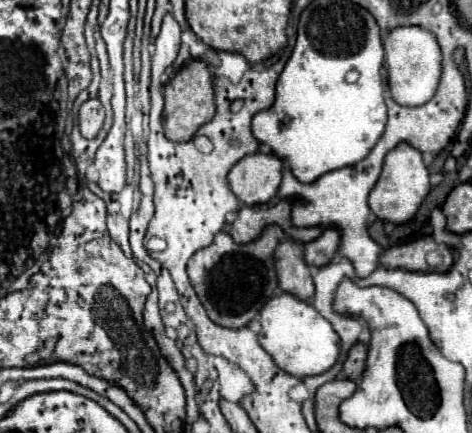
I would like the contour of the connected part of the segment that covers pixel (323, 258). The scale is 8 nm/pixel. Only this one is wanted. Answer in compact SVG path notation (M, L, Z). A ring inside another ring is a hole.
M335 227L323 229L321 237L303 245L307 265L315 265L315 267L327 265L331 261L331 257L337 253L339 243L341 243L341 231L339 229L335 229Z

